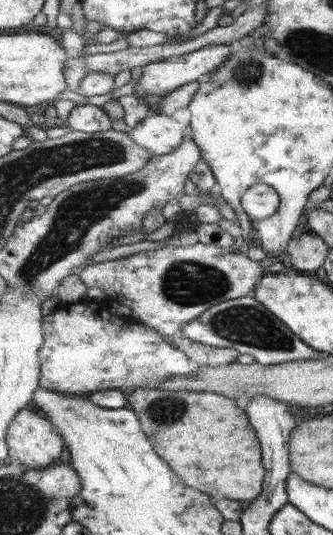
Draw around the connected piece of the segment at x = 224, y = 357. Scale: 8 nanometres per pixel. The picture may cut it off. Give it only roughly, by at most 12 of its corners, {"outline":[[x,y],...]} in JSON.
{"outline":[[183,334],[166,336],[200,367],[237,362],[239,351],[207,346]]}

